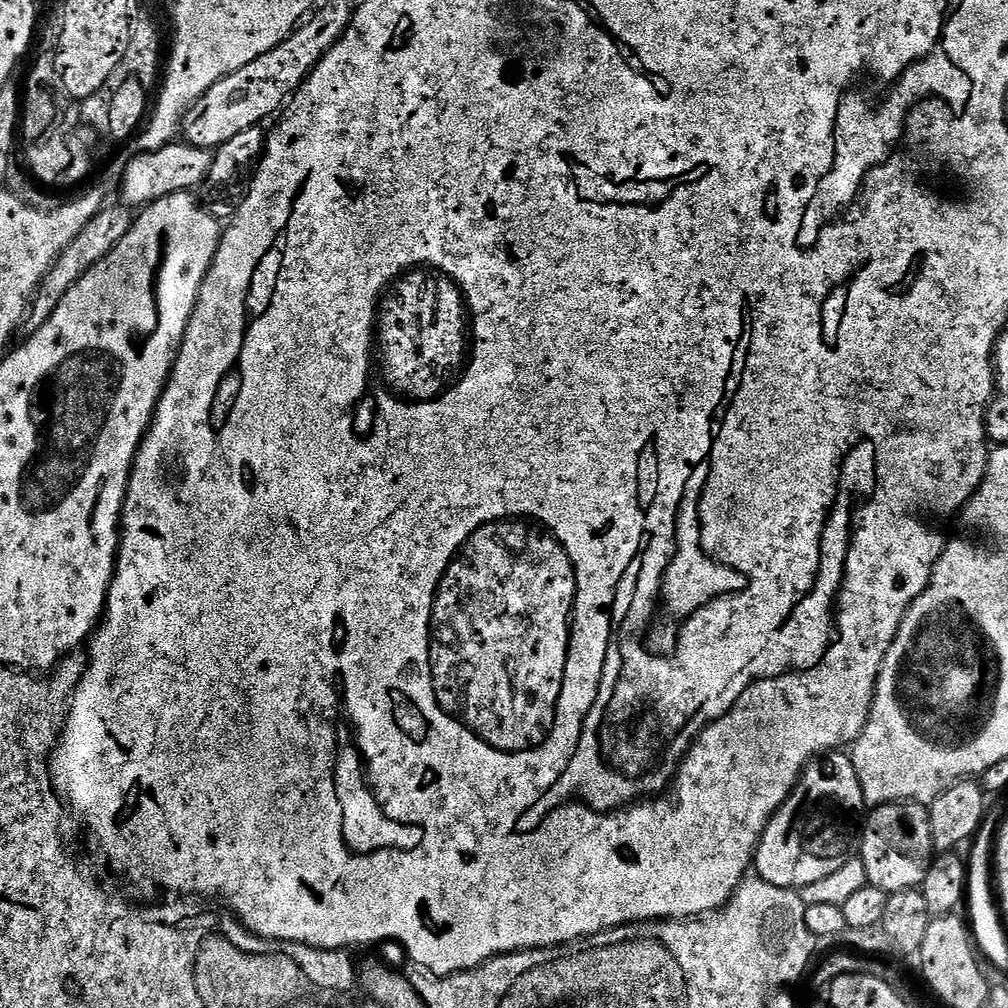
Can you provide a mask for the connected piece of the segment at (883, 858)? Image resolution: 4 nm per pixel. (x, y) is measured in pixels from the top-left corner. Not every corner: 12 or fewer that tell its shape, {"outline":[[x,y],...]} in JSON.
{"outline":[[920,803],[873,807],[858,845],[868,883],[919,889],[934,861]]}

